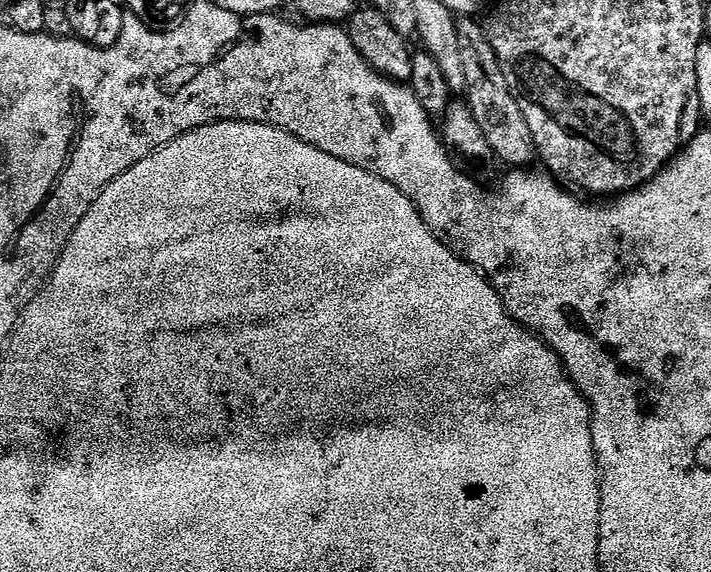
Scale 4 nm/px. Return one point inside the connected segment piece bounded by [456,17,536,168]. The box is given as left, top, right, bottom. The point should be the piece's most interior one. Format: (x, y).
(491, 100)

